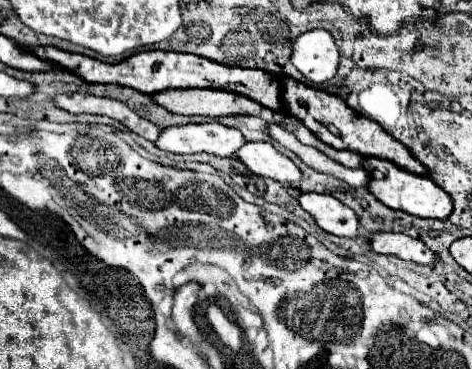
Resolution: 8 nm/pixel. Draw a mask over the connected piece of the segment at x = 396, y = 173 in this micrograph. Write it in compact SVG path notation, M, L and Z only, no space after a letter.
M363 158L361 168L363 170L371 168L371 170L383 172L383 180L367 182L367 190L377 200L381 200L385 206L389 206L393 210L403 210L403 212L419 216L419 218L439 218L439 220L445 220L451 214L451 208L453 208L451 198L437 184L433 184L427 176L417 176L413 172L407 172L407 170L399 168L391 160L381 160L381 158Z

